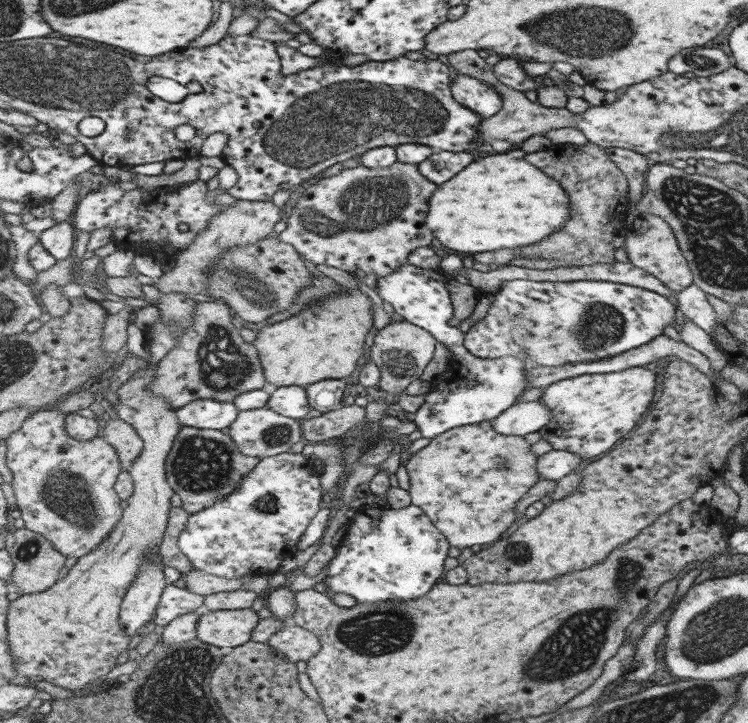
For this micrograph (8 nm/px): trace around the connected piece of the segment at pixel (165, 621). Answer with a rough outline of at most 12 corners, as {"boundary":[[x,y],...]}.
{"boundary":[[170,584],[154,623],[165,628],[184,614],[205,609],[205,596]]}

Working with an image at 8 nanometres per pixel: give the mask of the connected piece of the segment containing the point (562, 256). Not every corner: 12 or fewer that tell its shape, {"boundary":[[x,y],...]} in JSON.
{"boundary":[[595,144],[527,154],[570,198],[570,217],[515,258],[613,262],[627,182]]}

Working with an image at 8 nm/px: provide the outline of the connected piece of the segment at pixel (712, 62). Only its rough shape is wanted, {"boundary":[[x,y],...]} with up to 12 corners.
{"boundary":[[709,45],[684,48],[667,60],[674,75],[706,77],[731,68]]}

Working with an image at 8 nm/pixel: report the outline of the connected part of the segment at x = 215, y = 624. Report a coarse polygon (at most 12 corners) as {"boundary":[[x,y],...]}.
{"boundary":[[250,609],[204,611],[198,638],[230,651],[252,641]]}

